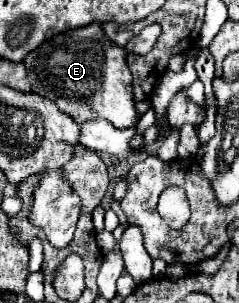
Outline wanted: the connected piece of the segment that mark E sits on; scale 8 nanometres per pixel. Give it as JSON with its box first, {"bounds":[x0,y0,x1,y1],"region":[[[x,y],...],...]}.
{"bounds":[24,22,138,130],"region":[[[94,22],[46,40],[24,58],[24,66],[32,90],[52,100],[74,122],[104,118],[120,130],[136,126],[138,114],[132,104],[132,76],[126,66],[126,50],[108,42],[100,24]]]}

